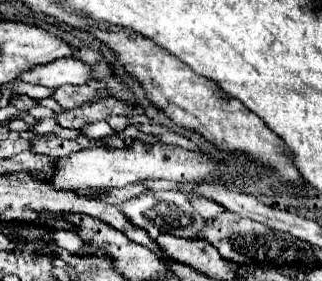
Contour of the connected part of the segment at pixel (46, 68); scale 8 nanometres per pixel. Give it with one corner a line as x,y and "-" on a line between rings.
62,57
58,61
50,61
50,65
38,65
30,71
22,73
22,77
18,77
18,81
56,89
62,85
84,85
84,83
90,83
96,79
90,73
90,67
86,63
72,59
72,57

